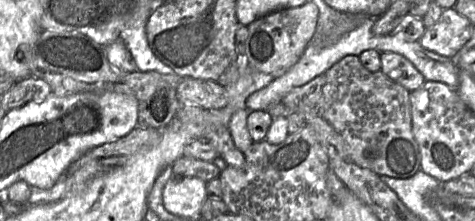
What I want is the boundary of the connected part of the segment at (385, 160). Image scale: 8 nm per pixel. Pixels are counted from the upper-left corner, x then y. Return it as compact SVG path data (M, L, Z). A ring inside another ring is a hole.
M348 55L330 67L325 73L326 83L318 103L318 116L326 120L347 145L347 160L366 168L380 177L408 178L420 170L421 154L412 133L411 92L393 81L381 70L371 72L360 62L359 56Z

